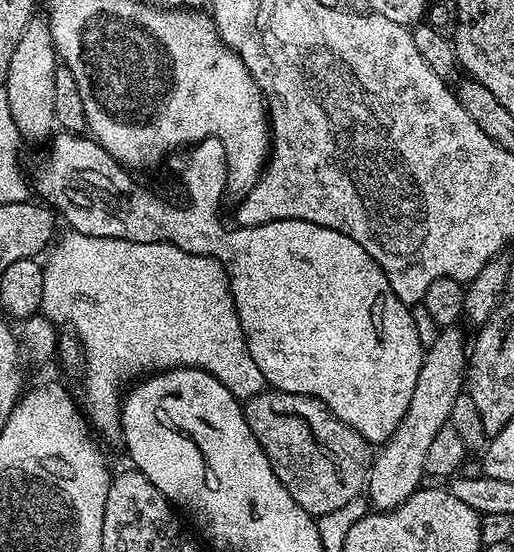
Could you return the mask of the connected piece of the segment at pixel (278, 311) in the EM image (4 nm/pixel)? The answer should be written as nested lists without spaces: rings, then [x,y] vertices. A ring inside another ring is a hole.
[[[62,131],[49,142],[49,145],[50,154],[47,155],[42,169],[36,170],[34,177],[32,173],[32,189],[33,192],[35,189],[36,192],[42,193],[43,198],[41,197],[41,200],[47,206],[52,207],[54,213],[61,220],[63,217],[70,224],[69,228],[73,232],[83,233],[89,237],[120,239],[132,243],[164,243],[165,241],[174,243],[179,240],[178,233],[182,233],[182,238],[180,238],[182,248],[189,249],[191,253],[195,253],[198,257],[212,257],[226,268],[226,278],[230,284],[236,315],[240,319],[240,327],[246,336],[248,351],[252,355],[252,359],[256,359],[256,367],[260,367],[260,375],[264,375],[267,386],[279,393],[299,393],[302,397],[313,397],[314,400],[322,402],[330,412],[337,415],[344,424],[356,430],[366,441],[371,443],[389,441],[390,436],[396,431],[396,427],[400,427],[400,421],[404,419],[404,413],[408,411],[408,403],[412,403],[412,391],[416,387],[416,379],[420,379],[424,350],[420,343],[420,335],[416,335],[416,323],[411,306],[404,304],[400,299],[396,299],[396,291],[392,291],[384,271],[378,266],[376,259],[372,259],[372,255],[368,255],[368,251],[364,251],[364,247],[360,247],[360,243],[356,243],[356,239],[348,239],[348,235],[340,235],[340,231],[332,231],[328,227],[320,227],[316,223],[308,223],[300,219],[273,221],[272,223],[257,225],[254,229],[245,227],[226,229],[225,223],[216,214],[206,213],[206,177],[213,175],[214,168],[217,165],[225,166],[228,161],[228,146],[219,137],[204,139],[197,145],[191,145],[185,151],[179,152],[173,158],[173,161],[175,160],[174,169],[182,176],[182,185],[186,188],[186,197],[190,200],[186,205],[187,209],[181,209],[178,205],[169,205],[164,198],[157,197],[152,190],[145,189],[140,182],[134,181],[135,174],[126,166],[121,165],[112,155],[108,155],[108,151],[104,151],[104,147],[89,135]]]

